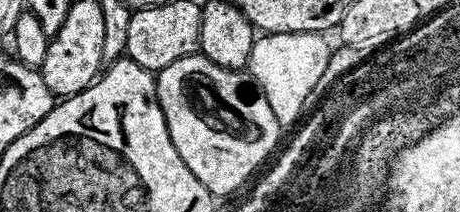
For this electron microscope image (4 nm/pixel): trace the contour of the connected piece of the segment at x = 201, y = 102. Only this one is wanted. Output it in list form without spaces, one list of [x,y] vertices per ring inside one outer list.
[[[199,52],[184,56],[176,60],[176,64],[168,64],[168,68],[157,71],[156,81],[158,103],[164,112],[172,144],[176,144],[176,152],[180,152],[180,160],[188,164],[192,176],[196,176],[196,180],[200,180],[210,194],[221,196],[236,193],[250,177],[249,182],[255,177],[254,169],[270,153],[273,155],[279,149],[280,127],[276,112],[272,112],[272,104],[268,104],[268,96],[264,96],[253,74],[246,70],[220,68]]]

